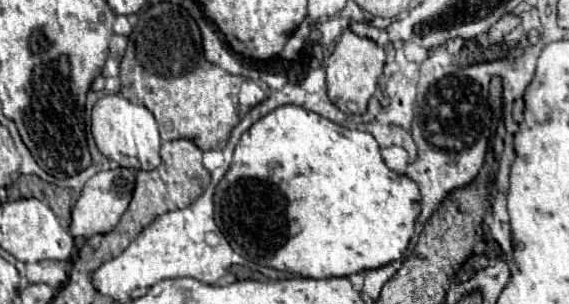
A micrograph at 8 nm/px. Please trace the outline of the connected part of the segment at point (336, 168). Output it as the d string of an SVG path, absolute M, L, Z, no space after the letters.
M281 105L277 109L273 109L271 113L267 113L265 117L261 117L259 121L255 121L239 139L235 151L233 151L233 167L229 167L229 171L225 173L223 181L217 185L217 197L213 199L215 203L215 223L219 225L219 231L225 235L225 239L229 241L229 245L233 247L235 253L239 253L241 257L247 255L247 259L251 259L253 263L259 265L267 265L279 271L287 271L287 273L295 273L301 277L311 277L311 279L327 279L327 277L349 277L353 273L359 273L363 269L375 269L375 267L383 267L391 261L397 261L403 257L403 251L409 245L409 239L415 231L415 219L421 211L419 207L419 189L415 185L415 181L411 181L405 175L397 175L393 173L381 159L379 153L379 145L375 141L373 135L365 133L365 131L351 131L347 127L341 127L313 111L307 111L303 107L297 105Z

